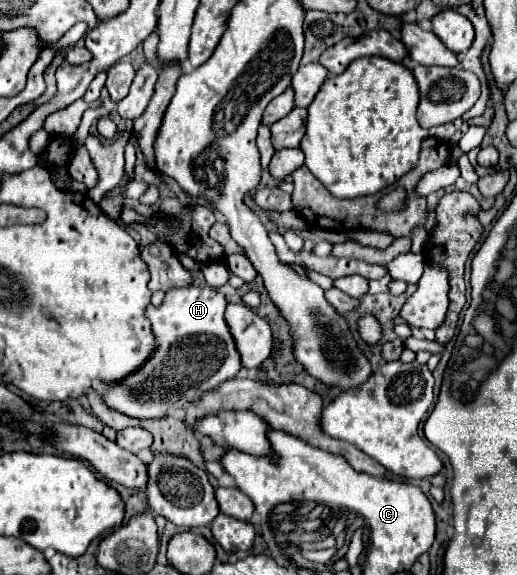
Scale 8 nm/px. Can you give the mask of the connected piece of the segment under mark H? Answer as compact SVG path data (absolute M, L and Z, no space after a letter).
M187 287L187 289L175 289L165 295L165 301L161 307L149 307L147 317L153 323L153 333L159 343L155 357L151 357L151 363L143 365L143 371L137 371L131 379L125 379L123 383L111 385L109 393L103 395L107 407L121 411L129 417L141 417L141 419L155 419L163 415L173 415L183 413L183 409L199 397L201 393L207 393L221 383L233 379L241 371L241 355L235 347L235 341L231 337L229 325L225 321L225 295L219 293L213 287Z

